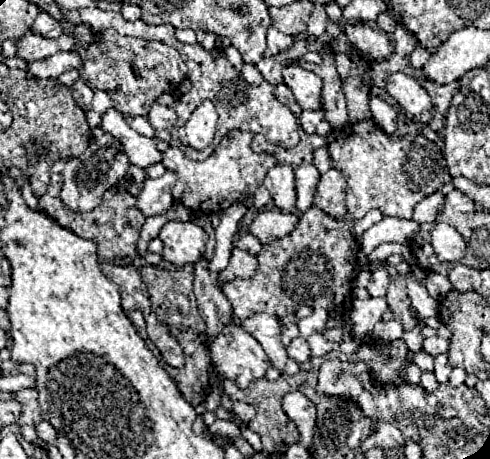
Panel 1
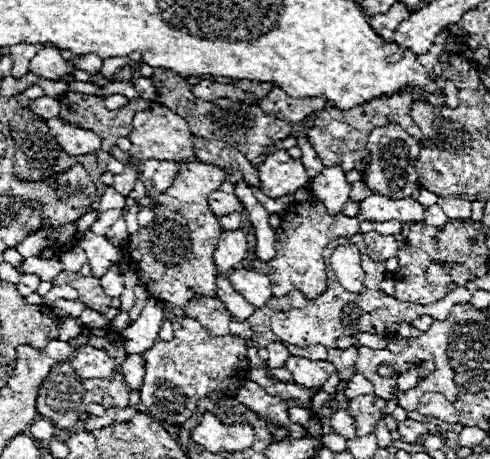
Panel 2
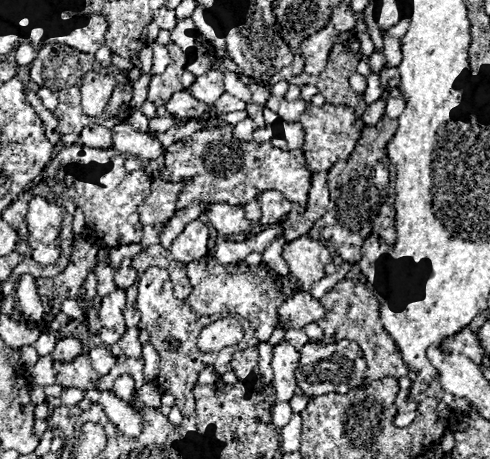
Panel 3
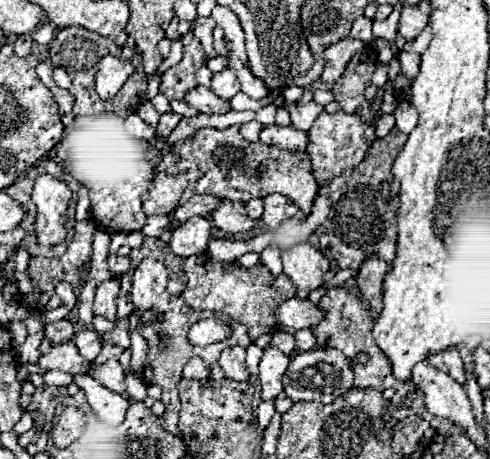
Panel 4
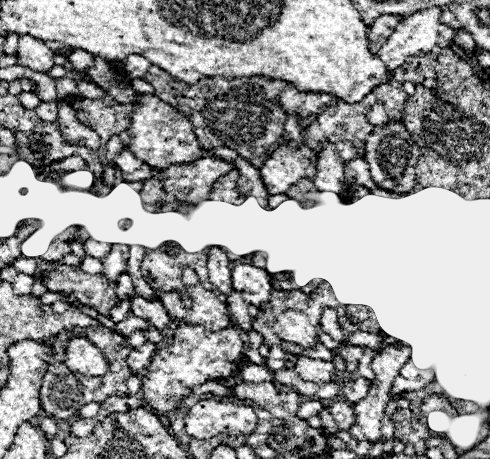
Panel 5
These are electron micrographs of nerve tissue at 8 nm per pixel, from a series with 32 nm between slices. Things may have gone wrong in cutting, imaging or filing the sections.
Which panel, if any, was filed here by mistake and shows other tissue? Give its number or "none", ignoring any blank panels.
none

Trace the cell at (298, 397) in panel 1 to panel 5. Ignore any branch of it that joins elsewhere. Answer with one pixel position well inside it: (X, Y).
(77, 133)

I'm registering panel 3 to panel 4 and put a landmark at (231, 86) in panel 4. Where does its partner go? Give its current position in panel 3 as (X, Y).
(216, 88)

